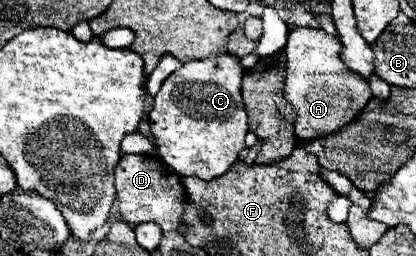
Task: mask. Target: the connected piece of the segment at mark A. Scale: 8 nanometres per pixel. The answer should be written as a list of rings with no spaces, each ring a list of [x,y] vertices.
[[[295,28],[285,46],[285,96],[297,108],[299,140],[315,140],[347,126],[373,96],[369,84],[357,72],[351,72],[341,60],[341,42],[321,28]]]

